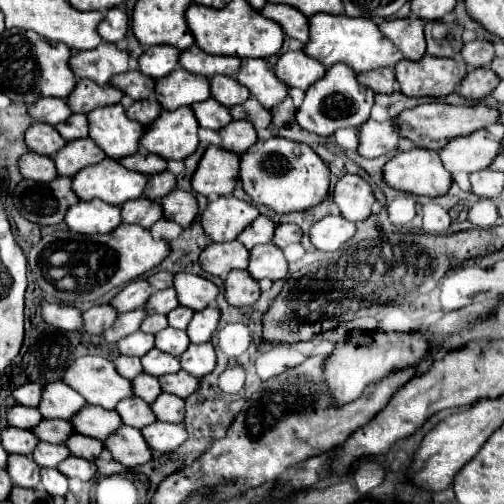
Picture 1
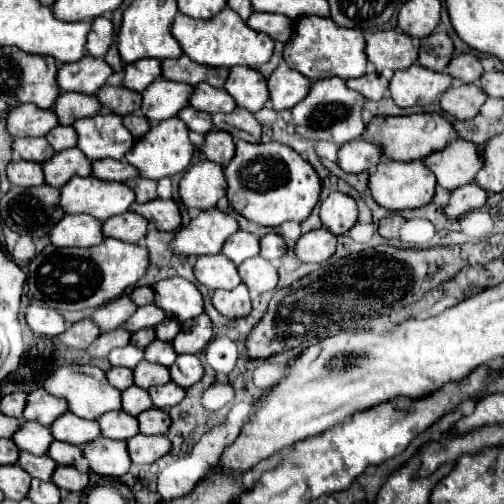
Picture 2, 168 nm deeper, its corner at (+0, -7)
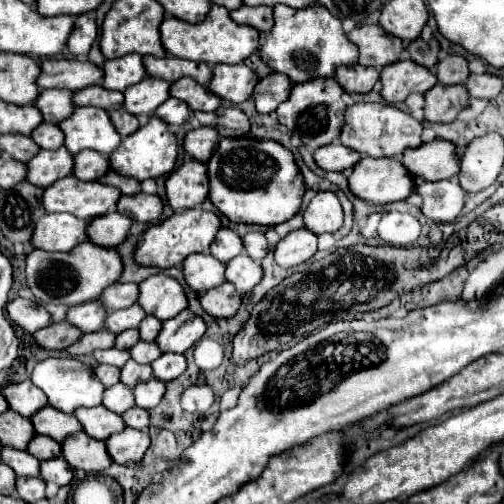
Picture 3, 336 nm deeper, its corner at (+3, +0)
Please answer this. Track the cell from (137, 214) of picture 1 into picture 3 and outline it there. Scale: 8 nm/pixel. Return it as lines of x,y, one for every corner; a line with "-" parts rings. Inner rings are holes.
109,212
107,216
99,216
89,222
87,240
103,248
115,248
125,240
131,224
131,218
121,216
119,212

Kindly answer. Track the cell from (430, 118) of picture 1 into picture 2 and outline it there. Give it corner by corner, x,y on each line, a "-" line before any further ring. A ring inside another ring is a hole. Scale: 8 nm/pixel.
418,113
406,117
374,117
362,137
380,143
384,147
384,155
388,155
394,161
414,161
414,159
424,159
434,151
442,151
454,135
456,129
444,115

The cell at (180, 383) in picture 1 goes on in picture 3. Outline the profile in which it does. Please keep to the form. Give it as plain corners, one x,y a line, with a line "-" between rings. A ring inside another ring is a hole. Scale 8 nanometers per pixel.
151,378
151,380
143,382
143,384
137,384
133,388
133,394
135,394
135,406
151,410
161,402
161,398
165,394
165,384

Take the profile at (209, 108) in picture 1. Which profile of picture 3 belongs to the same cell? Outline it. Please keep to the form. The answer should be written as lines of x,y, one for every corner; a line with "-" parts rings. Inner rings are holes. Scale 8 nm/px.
167,98
153,114
155,114
157,118
161,118
163,122
167,122
167,124
183,124
183,122
187,120
189,112
191,112
191,110
189,110
187,104
183,104
181,100

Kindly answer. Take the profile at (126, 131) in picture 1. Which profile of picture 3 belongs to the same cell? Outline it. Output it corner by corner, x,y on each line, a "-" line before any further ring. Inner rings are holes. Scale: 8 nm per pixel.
93,106
75,108
69,118
59,122
59,128
65,134
63,146
71,154
77,154
85,148
101,154
111,154
121,142
115,126
111,126
109,114

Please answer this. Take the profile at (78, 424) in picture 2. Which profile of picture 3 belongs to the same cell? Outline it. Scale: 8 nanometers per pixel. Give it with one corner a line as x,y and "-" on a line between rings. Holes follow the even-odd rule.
43,406
41,410
37,410
31,416
31,422
33,422
33,428
35,428
37,434
49,436
57,442
63,440
63,436
69,436
71,432
81,430
79,422
75,422
73,414
59,412
57,408
51,408
51,406

